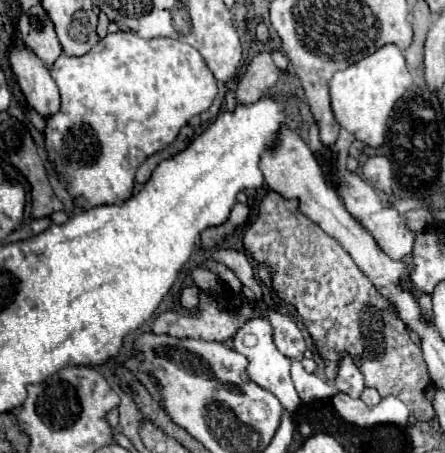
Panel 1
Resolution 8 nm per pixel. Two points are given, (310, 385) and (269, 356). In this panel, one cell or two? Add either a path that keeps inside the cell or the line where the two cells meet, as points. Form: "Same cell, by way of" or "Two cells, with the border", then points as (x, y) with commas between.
Two cells, with the border (291, 361), (291, 377), (294, 381), (296, 392), (298, 392), (302, 402)

